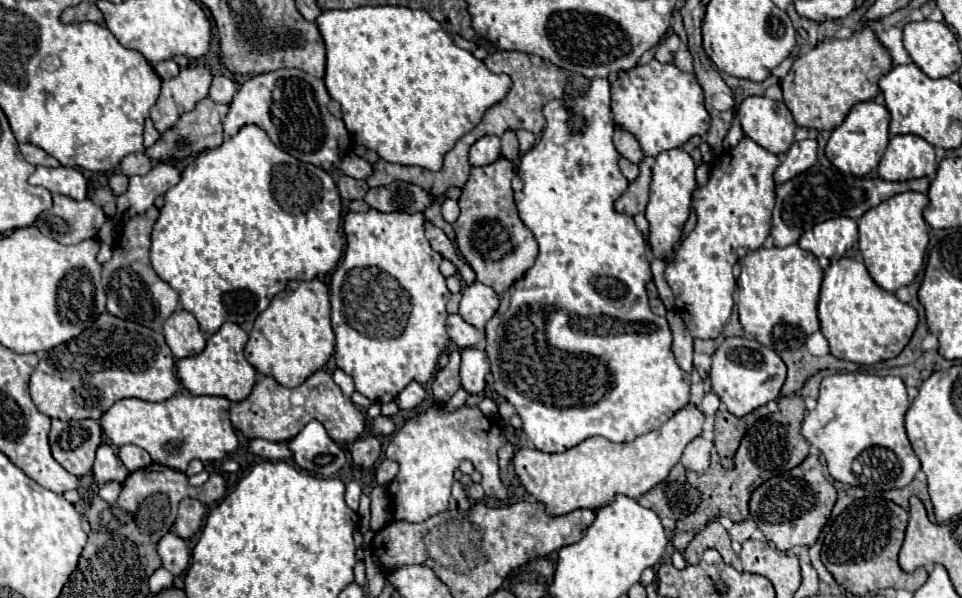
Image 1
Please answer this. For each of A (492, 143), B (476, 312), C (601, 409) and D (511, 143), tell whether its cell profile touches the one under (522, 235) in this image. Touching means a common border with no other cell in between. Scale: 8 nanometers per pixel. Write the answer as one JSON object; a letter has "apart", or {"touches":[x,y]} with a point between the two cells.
{"A":{"touches":[488,164]},"B":{"touches":[489,286]},"C":{"touches":[534,237]},"D":{"touches":[508,159]}}

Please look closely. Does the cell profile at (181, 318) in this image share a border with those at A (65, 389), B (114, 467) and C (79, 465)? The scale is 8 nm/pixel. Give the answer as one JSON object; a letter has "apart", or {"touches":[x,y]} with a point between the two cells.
{"A":{"touches":[168,345]},"B":"apart","C":"apart"}

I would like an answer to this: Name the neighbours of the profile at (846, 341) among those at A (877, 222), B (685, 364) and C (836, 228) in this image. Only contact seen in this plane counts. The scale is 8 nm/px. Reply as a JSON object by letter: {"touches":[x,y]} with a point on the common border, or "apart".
{"A":{"touches":[873,279]},"B":"apart","C":{"touches":[839,257]}}

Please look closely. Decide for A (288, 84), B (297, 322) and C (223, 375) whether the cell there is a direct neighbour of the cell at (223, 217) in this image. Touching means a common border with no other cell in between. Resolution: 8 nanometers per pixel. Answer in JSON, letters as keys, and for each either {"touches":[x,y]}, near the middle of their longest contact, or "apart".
{"A":{"touches":[279,147]},"B":{"touches":[278,293]},"C":{"touches":[224,323]}}

